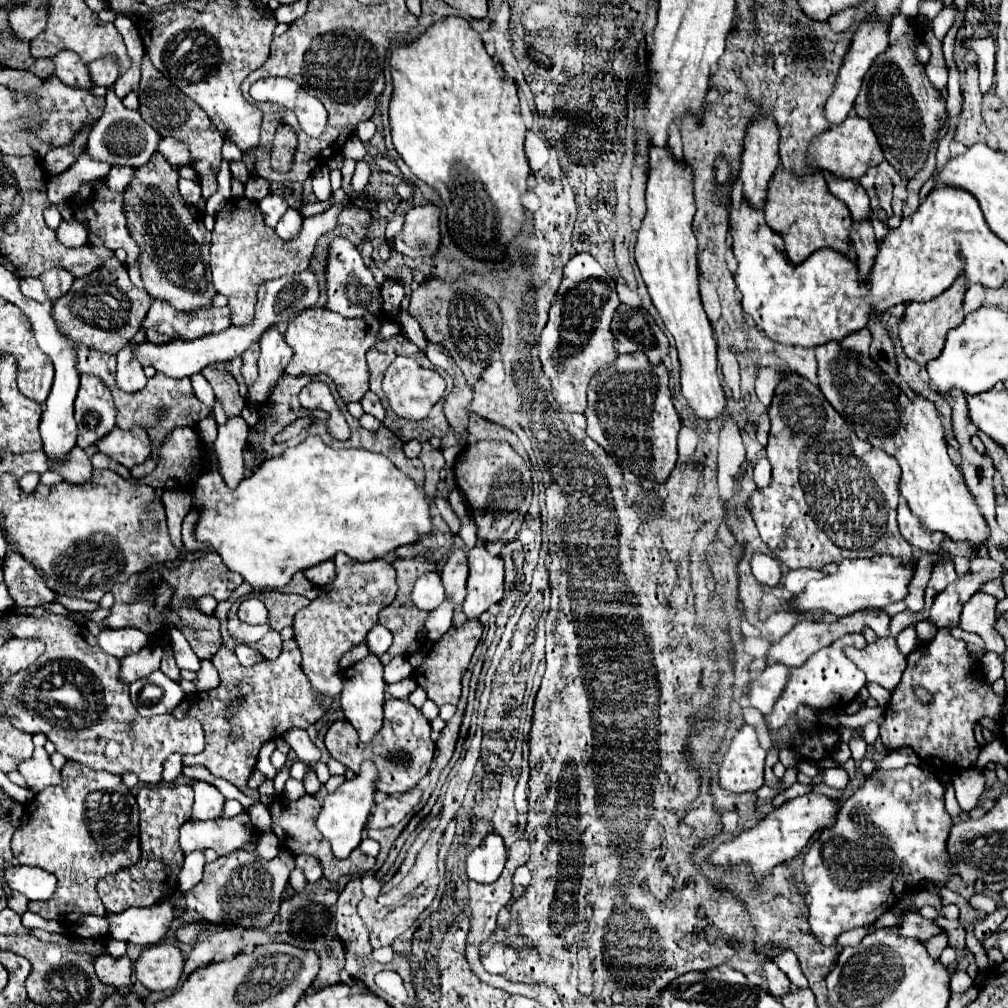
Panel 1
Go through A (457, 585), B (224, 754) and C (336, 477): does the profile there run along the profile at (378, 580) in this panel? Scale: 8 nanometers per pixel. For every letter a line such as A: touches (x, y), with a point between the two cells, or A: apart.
A: apart
B: touches (307, 676)
C: touches (354, 559)

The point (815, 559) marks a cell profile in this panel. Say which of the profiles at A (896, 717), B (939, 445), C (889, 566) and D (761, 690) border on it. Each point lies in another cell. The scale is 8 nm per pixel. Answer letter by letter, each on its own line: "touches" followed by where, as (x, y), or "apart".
A: apart
B: touches (861, 438)
C: touches (876, 554)
D: apart

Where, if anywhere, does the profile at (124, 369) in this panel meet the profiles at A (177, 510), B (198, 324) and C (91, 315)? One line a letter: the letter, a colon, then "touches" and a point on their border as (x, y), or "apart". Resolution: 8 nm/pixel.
A: apart
B: touches (145, 333)
C: touches (128, 341)

